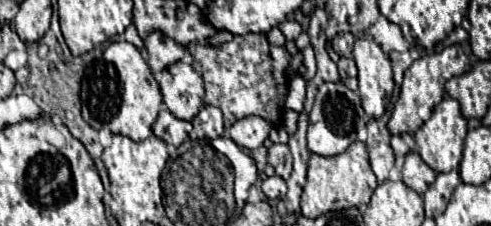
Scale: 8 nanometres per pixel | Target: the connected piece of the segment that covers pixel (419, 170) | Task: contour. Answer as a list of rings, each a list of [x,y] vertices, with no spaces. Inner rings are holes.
[[[409,152],[405,156],[405,164],[403,164],[403,182],[415,190],[417,194],[423,194],[429,184],[435,180],[435,172],[421,160],[421,156],[417,152]]]

